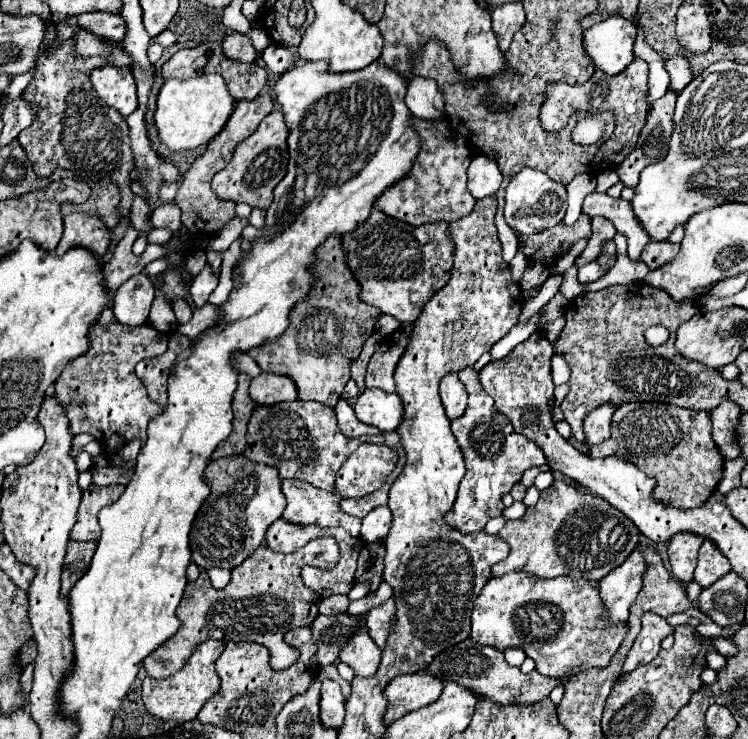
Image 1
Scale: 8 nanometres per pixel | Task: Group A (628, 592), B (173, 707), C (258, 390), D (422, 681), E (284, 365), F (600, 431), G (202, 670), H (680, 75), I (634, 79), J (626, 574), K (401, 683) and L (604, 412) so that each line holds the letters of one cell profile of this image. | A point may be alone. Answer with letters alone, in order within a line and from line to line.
A J
B G
C
D K
E
F L
H
I

